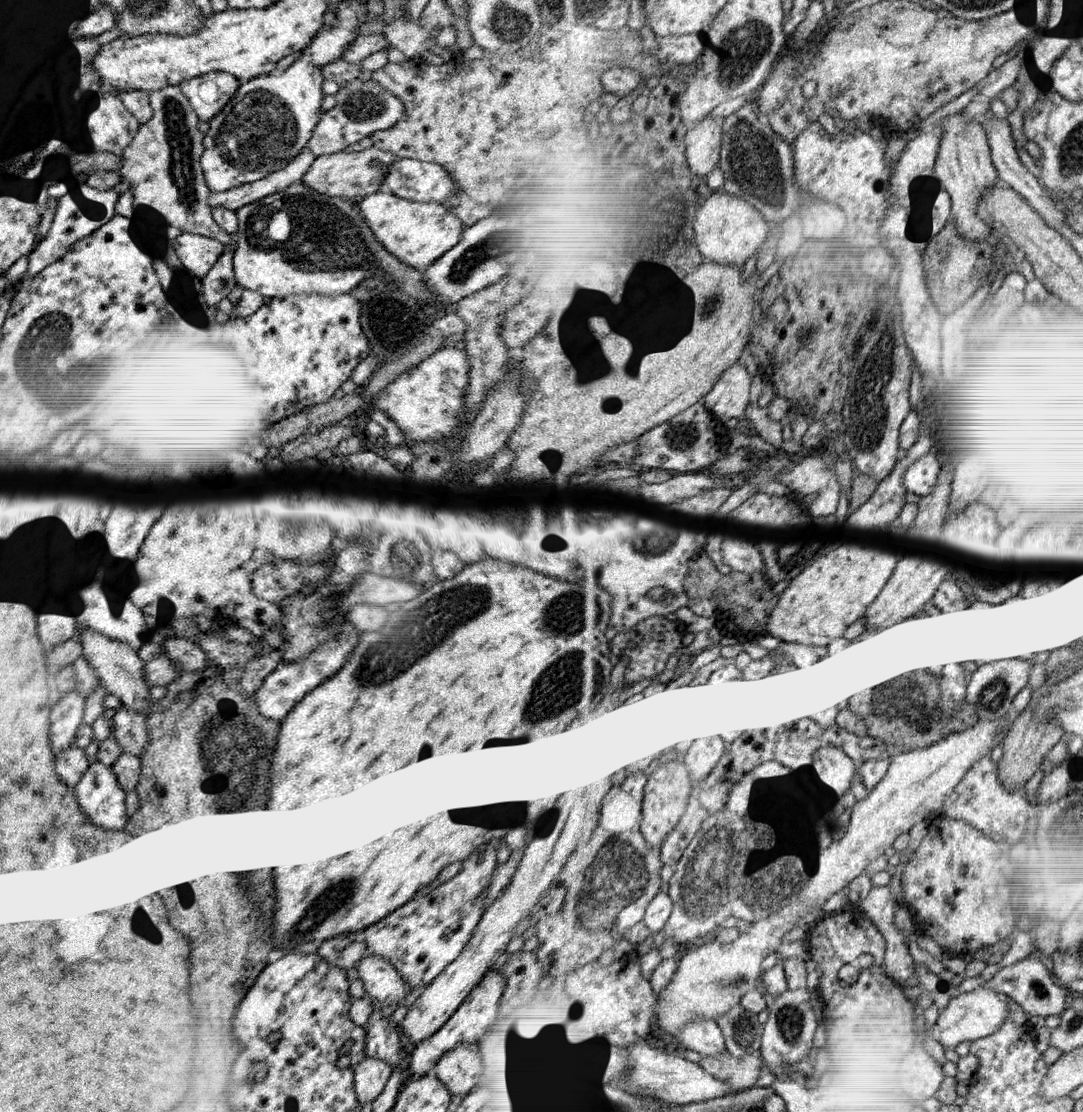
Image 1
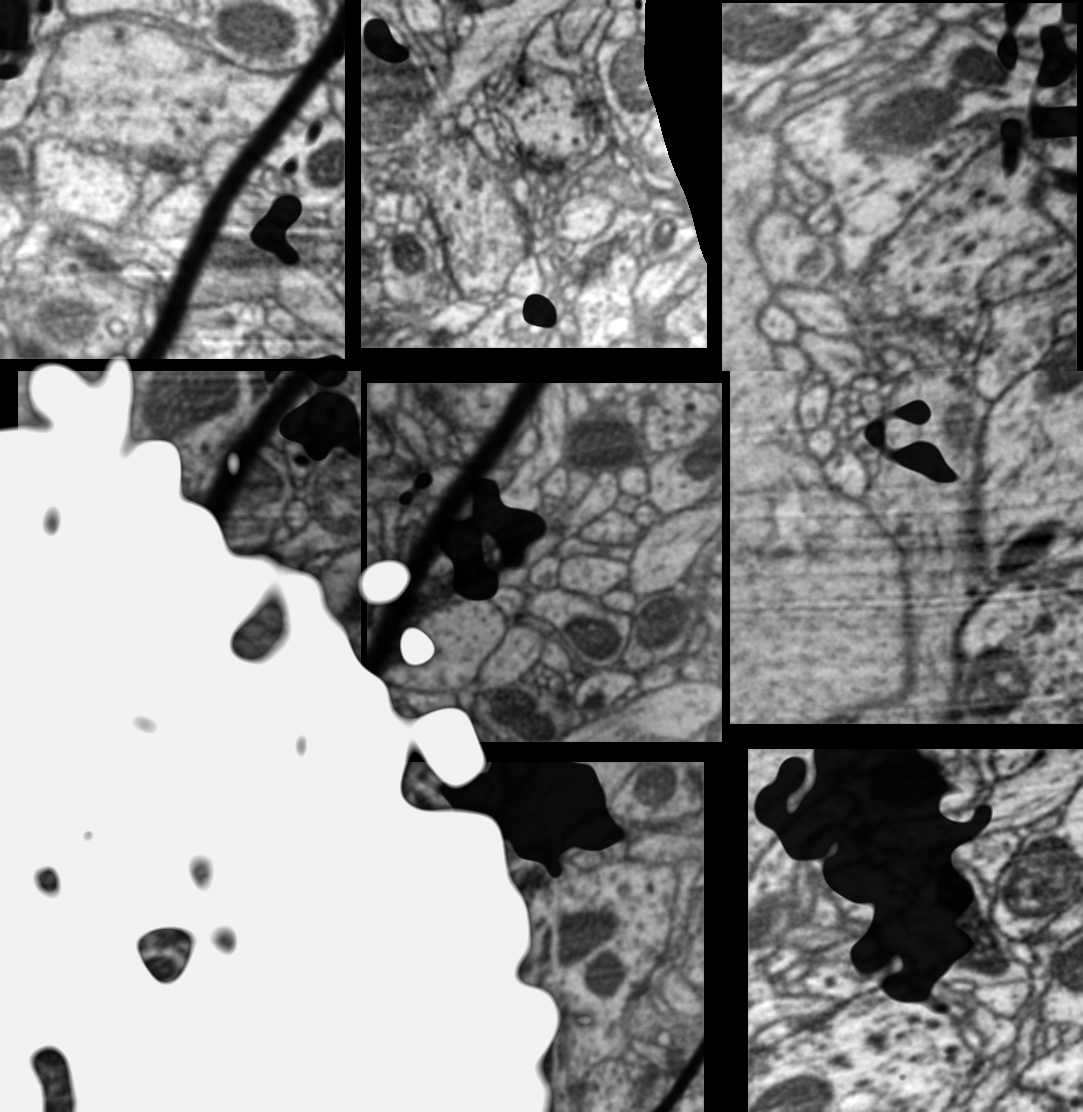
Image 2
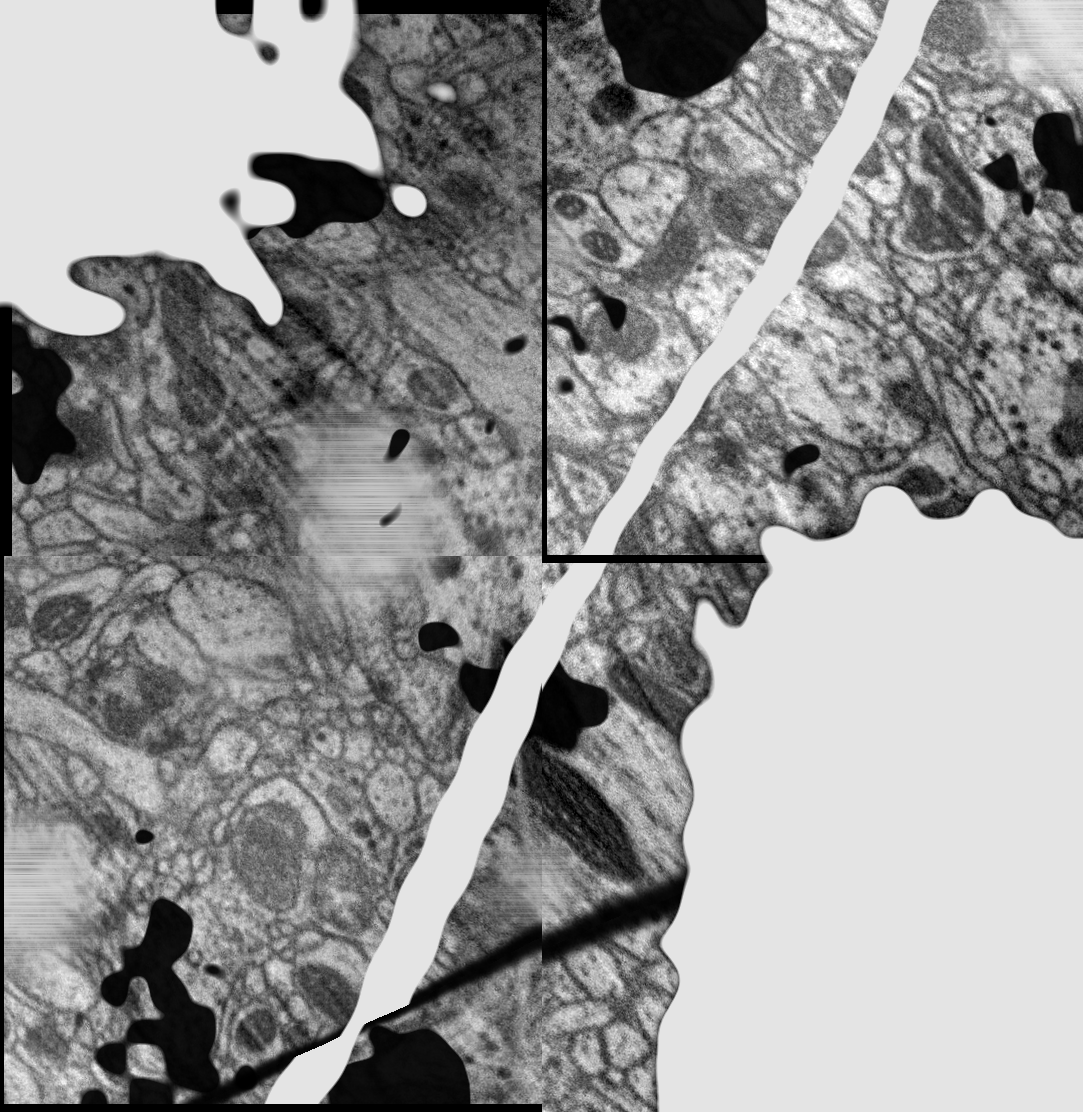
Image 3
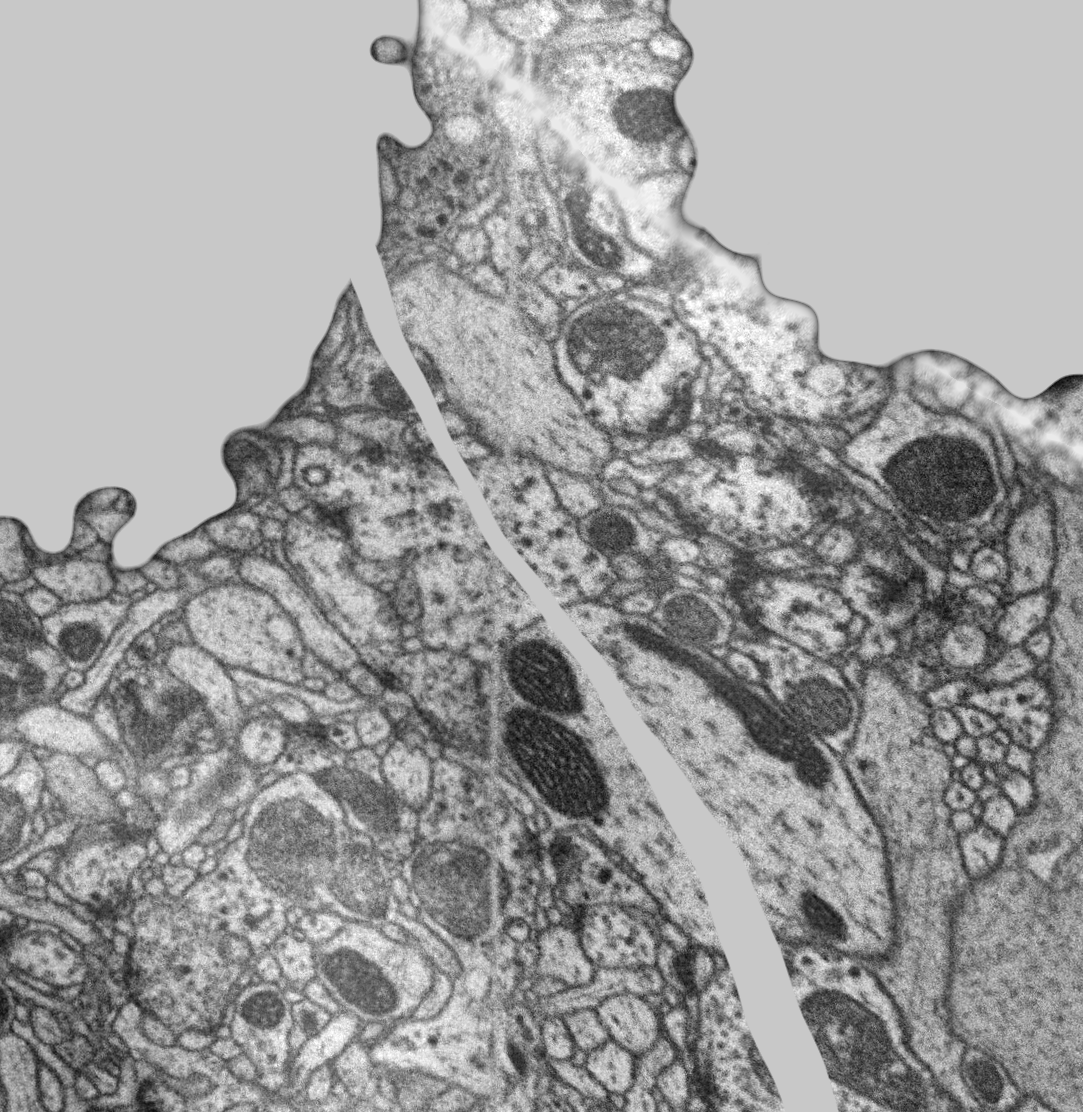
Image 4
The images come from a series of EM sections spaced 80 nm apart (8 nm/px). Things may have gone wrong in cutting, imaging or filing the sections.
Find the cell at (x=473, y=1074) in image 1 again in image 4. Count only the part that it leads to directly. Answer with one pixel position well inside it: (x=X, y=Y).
(x=587, y=1031)

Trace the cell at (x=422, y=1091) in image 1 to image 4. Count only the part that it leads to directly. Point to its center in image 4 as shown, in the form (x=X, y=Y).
(x=614, y=1069)

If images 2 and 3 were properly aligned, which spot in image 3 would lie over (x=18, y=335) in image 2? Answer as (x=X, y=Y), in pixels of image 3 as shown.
(x=341, y=338)

